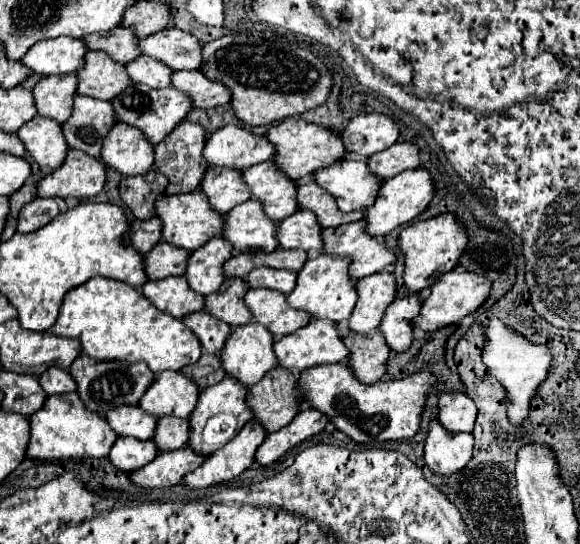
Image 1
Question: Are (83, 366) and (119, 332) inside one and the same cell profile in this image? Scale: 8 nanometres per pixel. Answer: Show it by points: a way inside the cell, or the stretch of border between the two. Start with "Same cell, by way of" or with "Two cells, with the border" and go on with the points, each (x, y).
Two cells, with the border (82, 353), (98, 361), (116, 360), (128, 363), (141, 361), (148, 365), (150, 371), (153, 371), (156, 375)

